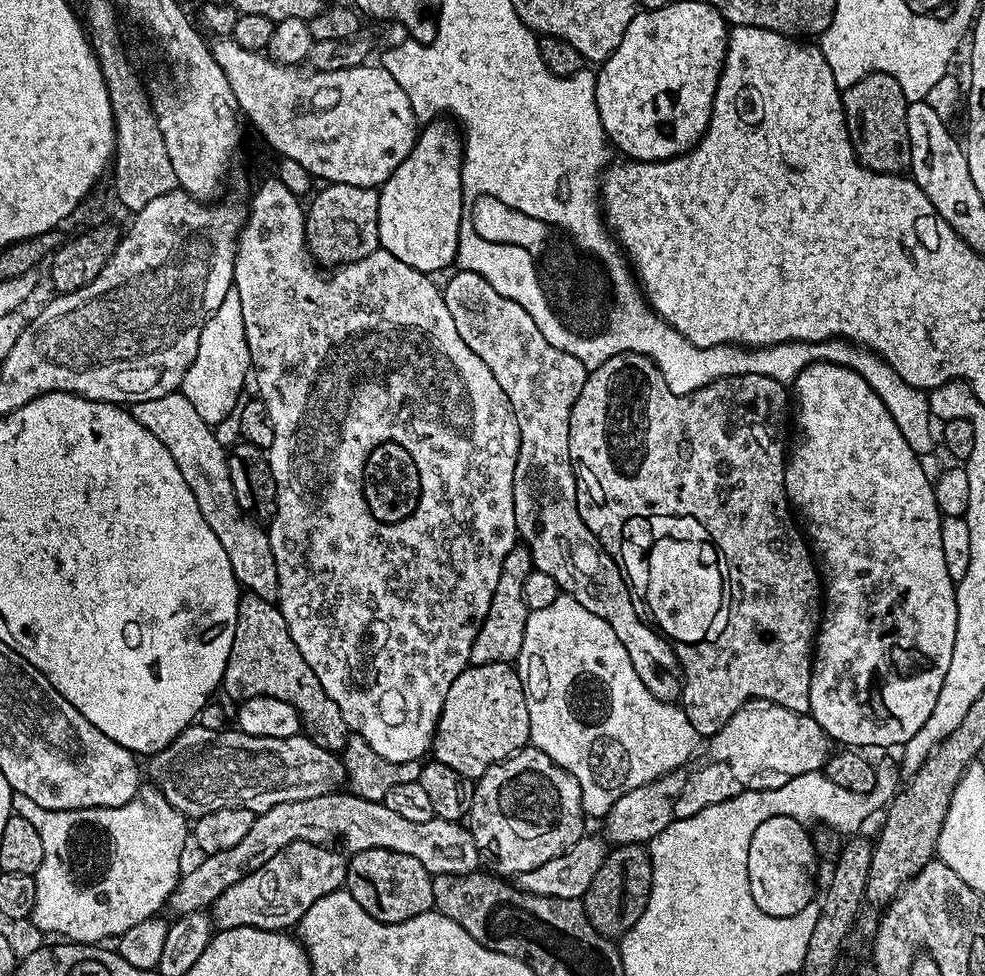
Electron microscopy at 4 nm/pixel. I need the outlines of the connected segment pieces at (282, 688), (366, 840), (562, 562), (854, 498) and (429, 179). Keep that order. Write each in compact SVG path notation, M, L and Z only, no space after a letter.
M245 591L238 602L238 622L232 631L230 658L226 662L222 692L235 702L250 698L269 696L282 698L300 709L300 718L305 729L316 728L310 732L310 739L318 746L333 754L344 751L345 741L350 735L346 722L337 715L336 708L318 682L318 674L306 666L306 658L298 654L298 646L288 633L286 618L273 601L258 594Z
M337 790L322 794L318 798L282 802L278 806L270 806L270 810L259 813L254 826L250 826L250 831L235 846L230 846L230 850L207 853L201 864L194 865L189 872L187 869L181 875L180 881L176 883L176 889L172 891L172 896L168 899L167 907L173 908L177 917L211 909L212 903L227 888L234 886L234 882L242 882L246 874L254 874L254 870L266 866L266 862L270 862L270 858L274 858L274 854L278 854L283 848L290 846L290 842L306 842L310 846L324 846L329 843L327 840L336 840L339 836L344 839L345 846L343 847L349 853L379 848L394 850L398 854L410 854L418 858L418 862L422 862L422 866L426 866L426 870L433 874L465 876L468 872L477 871L479 864L476 863L482 860L471 831L463 823L439 818L430 822L410 822L407 818L394 814L394 810L390 810L383 802L367 801L366 798L358 797L349 790Z
M463 270L453 271L451 275L452 274L453 276L448 280L448 285L446 283L443 285L442 291L446 306L450 309L450 318L454 318L454 327L458 329L458 334L462 334L462 342L466 342L466 346L470 346L470 350L474 350L474 354L478 354L478 358L482 358L482 362L486 362L486 366L490 366L490 374L494 374L494 378L498 378L502 390L506 390L506 398L510 398L510 406L518 418L520 445L518 446L518 458L514 466L514 518L516 519L516 531L519 539L528 547L532 555L533 569L542 574L550 574L550 578L554 578L554 582L560 587L560 591L563 595L579 598L582 602L582 606L586 606L586 610L590 610L590 614L598 614L598 618L610 622L617 641L623 646L624 652L630 654L630 662L634 662L634 670L638 670L638 678L642 678L646 690L650 690L650 694L654 694L654 698L658 698L659 700L675 701L682 692L682 680L680 677L682 668L678 663L677 657L666 641L662 639L653 628L648 628L642 622L642 618L638 618L638 614L634 610L634 602L632 601L632 589L629 588L627 580L624 579L620 565L617 564L616 559L596 541L596 536L588 529L586 522L582 522L582 514L578 514L576 479L574 478L572 463L570 462L570 410L574 406L574 402L578 402L578 394L582 394L582 386L586 382L589 369L584 367L583 360L574 358L574 354L566 354L560 347L554 346L550 340L547 340L542 334L542 330L538 330L538 326L534 326L534 318L530 318L530 314L526 314L526 310L522 310L522 306L518 306L518 302L514 302L510 298L498 294L498 290L494 290L494 286L490 286L490 282L486 282L484 276Z
M811 364L806 366L806 370L802 370L798 374L798 378L794 381L794 400L800 403L800 409L794 412L794 431L790 436L790 447L786 452L786 463L784 466L784 491L788 493L791 507L798 513L799 519L802 521L803 531L806 533L807 539L810 541L810 548L818 557L818 564L821 569L824 568L832 575L832 581L826 584L826 599L822 604L822 619L818 625L816 639L814 641L814 659L812 662L812 677L810 678L810 706L808 712L818 722L818 726L822 726L822 730L827 734L828 739L840 746L851 746L856 750L867 750L866 748L892 748L903 746L908 739L913 738L928 718L929 709L932 707L934 697L934 676L932 680L932 660L940 660L946 662L950 658L950 654L954 654L954 638L958 630L958 606L956 605L956 584L950 578L950 570L946 570L946 557L942 554L942 530L940 529L940 507L936 505L934 498L934 490L932 489L934 480L928 472L923 468L921 457L916 455L914 450L910 450L910 442L906 442L906 438L902 438L902 430L898 430L898 422L894 422L894 418L890 418L890 410L886 410L886 406L882 402L882 398L878 398L878 394L870 386L870 382L866 382L866 378L862 378L862 374L858 374L854 370L850 370L846 366L838 366L837 364Z
M432 118L428 125L419 129L416 145L411 154L390 174L385 184L378 191L378 234L380 246L385 248L398 262L406 262L406 266L414 266L414 270L437 274L443 268L451 269L456 264L456 251L460 227L464 217L464 141L462 132L451 119Z

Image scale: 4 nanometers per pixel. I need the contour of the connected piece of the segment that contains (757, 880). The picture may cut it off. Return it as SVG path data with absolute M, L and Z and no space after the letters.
M779 816L766 818L754 830L754 838L750 838L748 877L750 894L754 894L758 910L778 918L790 918L801 915L813 903L816 880L812 875L816 872L818 853L813 833L804 828L807 827L793 816Z

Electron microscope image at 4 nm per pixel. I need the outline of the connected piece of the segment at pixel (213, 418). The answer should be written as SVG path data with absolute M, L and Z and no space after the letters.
M230 294L222 298L222 306L218 306L198 338L198 354L194 354L194 362L190 362L186 370L182 391L186 398L190 398L198 415L214 426L237 411L245 395L244 383L250 380L251 368L252 355L246 342L246 326L242 322L242 302Z

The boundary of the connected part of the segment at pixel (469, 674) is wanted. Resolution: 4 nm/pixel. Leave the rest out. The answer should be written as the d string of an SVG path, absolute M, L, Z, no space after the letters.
M511 663L474 664L462 670L454 678L454 686L446 690L446 702L438 718L436 733L432 739L431 755L435 763L450 766L472 781L480 779L490 766L516 755L530 744L530 710L526 706L526 692L520 681L520 674Z

